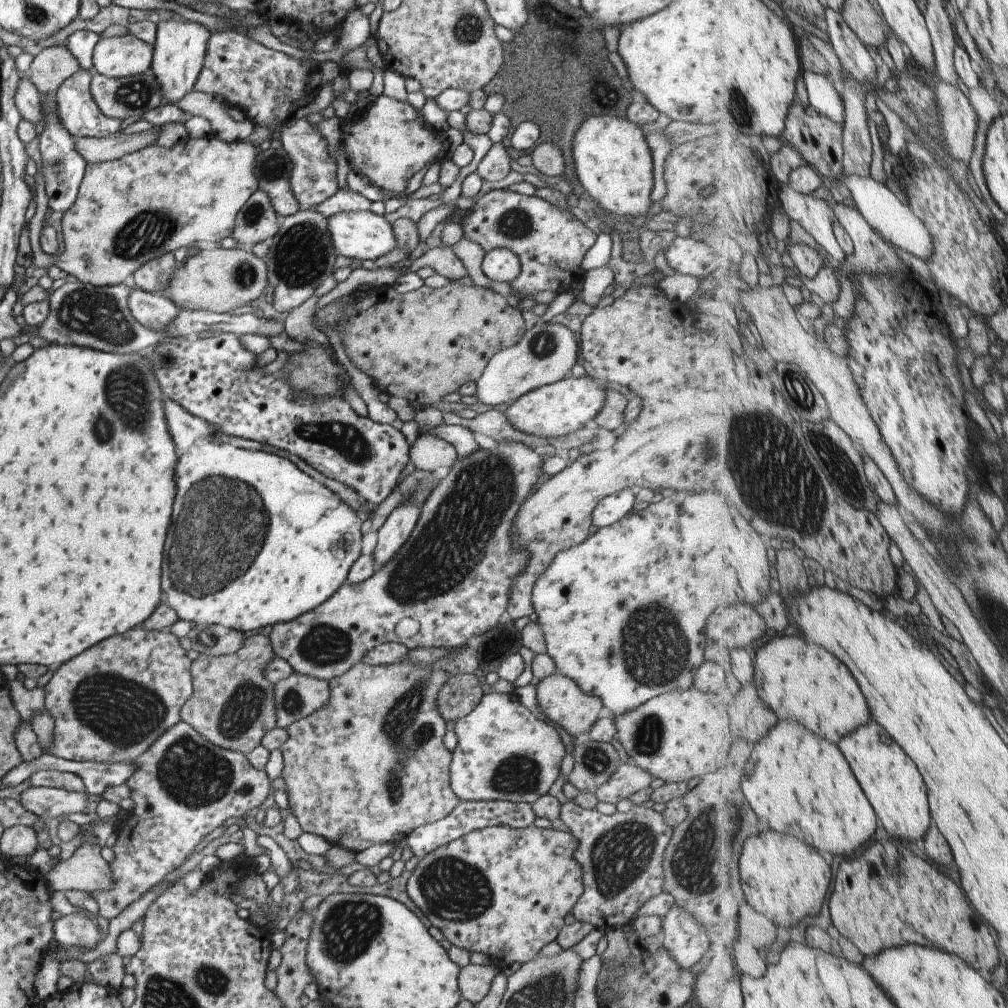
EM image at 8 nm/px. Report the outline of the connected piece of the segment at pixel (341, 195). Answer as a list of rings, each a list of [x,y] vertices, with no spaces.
[[[339,188],[330,198],[316,206],[309,206],[308,211],[316,212],[324,217],[329,217],[338,212],[368,211],[372,201],[347,188]]]

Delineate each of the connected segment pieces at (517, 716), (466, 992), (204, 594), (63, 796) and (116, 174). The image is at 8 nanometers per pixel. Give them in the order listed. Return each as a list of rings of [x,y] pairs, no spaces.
[[[485,693],[468,715],[455,725],[458,744],[453,750],[449,773],[454,794],[461,801],[510,801],[513,803],[536,802],[546,795],[560,776],[560,764],[567,754],[562,736],[552,723],[537,718],[514,697],[506,693]]]
[[[493,963],[486,965],[468,965],[461,968],[459,987],[461,998],[468,1002],[479,1003],[490,992],[495,976],[499,969]]]
[[[222,438],[216,441],[208,440],[201,445],[182,450],[182,453],[183,455],[177,460],[175,468],[178,494],[176,494],[174,514],[172,514],[166,548],[164,548],[161,582],[161,592],[164,592],[164,596],[166,596],[166,603],[177,612],[179,620],[187,620],[196,625],[225,626],[241,633],[252,632],[258,628],[271,628],[275,624],[288,622],[309,610],[314,610],[346,584],[349,570],[361,555],[361,527],[364,520],[327,486],[304,473],[289,459],[263,451],[240,449]]]
[[[29,787],[20,795],[20,804],[39,818],[66,817],[82,812],[87,805],[87,792],[77,793],[54,787]]]
[[[212,133],[196,140],[186,135],[169,148],[150,145],[113,161],[88,164],[76,200],[62,217],[64,252],[61,254],[46,254],[41,248],[40,238],[46,225],[44,217],[49,202],[43,171],[37,167],[34,177],[37,207],[34,217],[29,221],[29,238],[33,251],[30,269],[38,270],[56,264],[60,270],[83,283],[105,287],[130,282],[130,276],[145,262],[164,253],[173,254],[178,248],[186,248],[192,242],[198,242],[198,236],[200,242],[208,240],[220,244],[223,238],[231,236],[237,214],[259,188],[253,168],[261,155],[262,152],[251,143],[224,141],[221,135]]]

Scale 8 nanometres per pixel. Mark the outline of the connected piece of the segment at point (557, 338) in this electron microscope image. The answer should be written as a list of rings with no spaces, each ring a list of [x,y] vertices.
[[[545,321],[528,329],[515,345],[502,349],[489,360],[482,376],[476,381],[475,395],[478,402],[488,406],[510,404],[527,392],[569,377],[576,363],[581,363],[576,334],[564,324]]]

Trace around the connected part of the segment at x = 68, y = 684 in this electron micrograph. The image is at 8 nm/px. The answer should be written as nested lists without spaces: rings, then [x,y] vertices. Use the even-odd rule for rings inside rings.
[[[138,626],[82,652],[55,668],[56,672],[45,686],[45,708],[55,722],[47,752],[67,761],[132,763],[162,733],[182,720],[180,709],[193,693],[190,669],[190,658],[180,646],[179,638],[169,630],[149,631]]]

